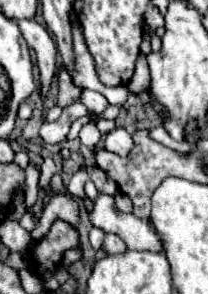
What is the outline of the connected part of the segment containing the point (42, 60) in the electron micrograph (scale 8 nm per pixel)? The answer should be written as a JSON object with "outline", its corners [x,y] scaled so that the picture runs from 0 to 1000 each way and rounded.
{"outline":[[[77,68],[115,136],[173,177],[183,231],[192,231],[192,279],[202,279],[202,327],[221,327],[250,259],[269,252],[269,156],[240,129],[231,102],[183,82],[173,68]]]}

